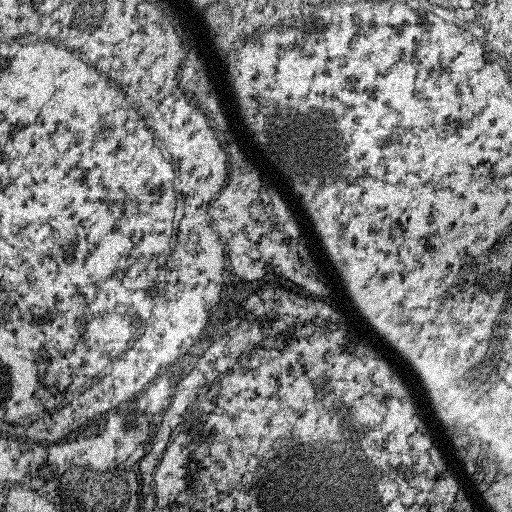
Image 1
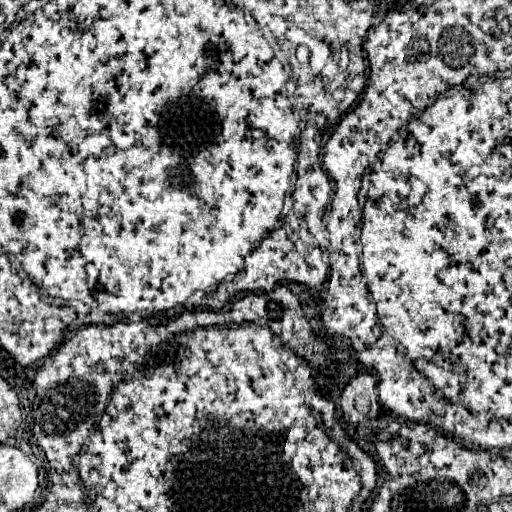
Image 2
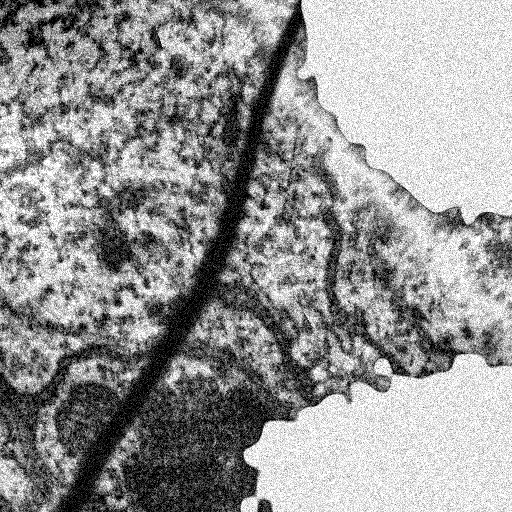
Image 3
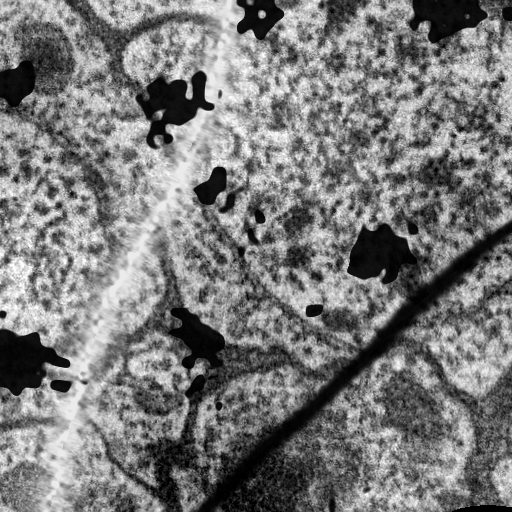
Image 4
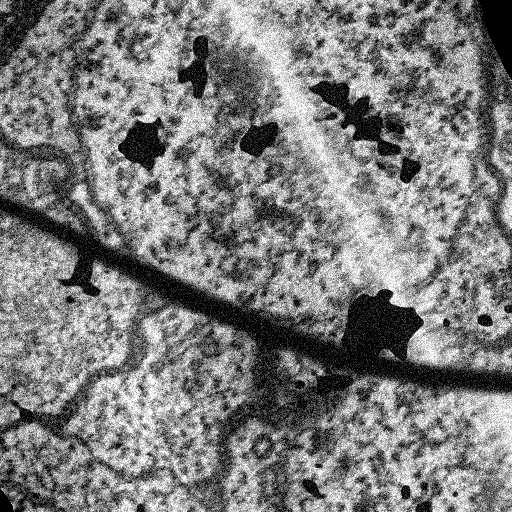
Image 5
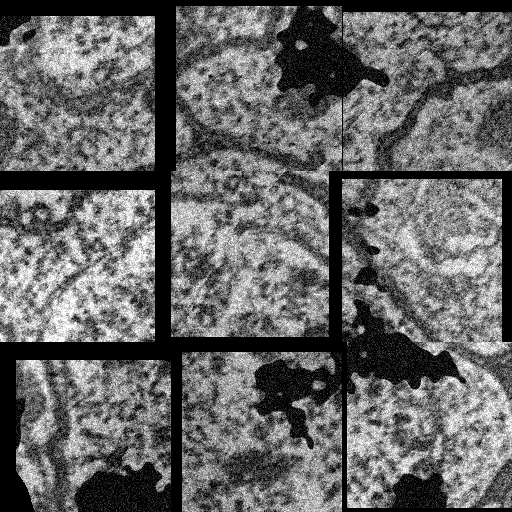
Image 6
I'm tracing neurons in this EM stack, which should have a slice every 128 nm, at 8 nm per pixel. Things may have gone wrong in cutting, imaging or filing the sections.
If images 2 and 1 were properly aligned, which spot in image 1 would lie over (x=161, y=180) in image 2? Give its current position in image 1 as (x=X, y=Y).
(x=325, y=201)

